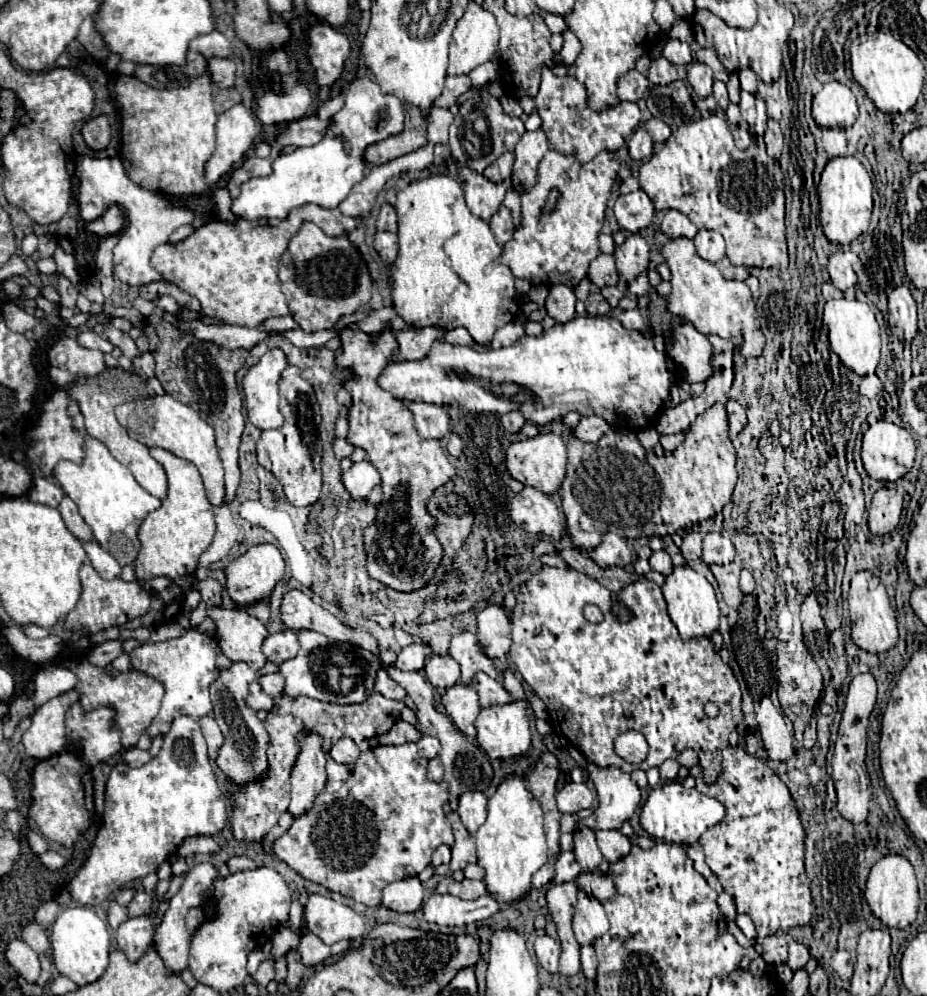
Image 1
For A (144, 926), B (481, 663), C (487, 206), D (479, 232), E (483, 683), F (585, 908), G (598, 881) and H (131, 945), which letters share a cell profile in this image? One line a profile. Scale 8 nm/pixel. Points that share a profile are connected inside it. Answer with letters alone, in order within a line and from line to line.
A H
B
C
D
E
F
G

